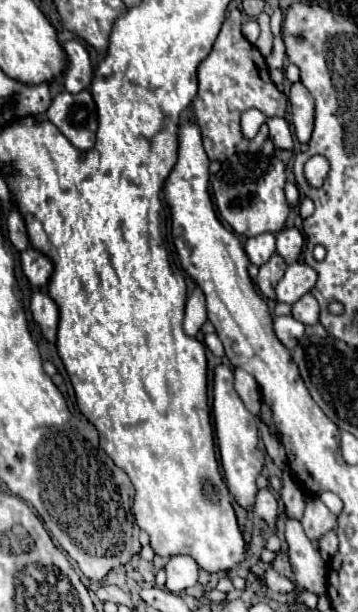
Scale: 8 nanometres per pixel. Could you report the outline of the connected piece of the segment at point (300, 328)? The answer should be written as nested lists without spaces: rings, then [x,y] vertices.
[[[275,317],[273,327],[275,335],[287,349],[295,349],[297,343],[305,337],[305,325],[293,317]]]

